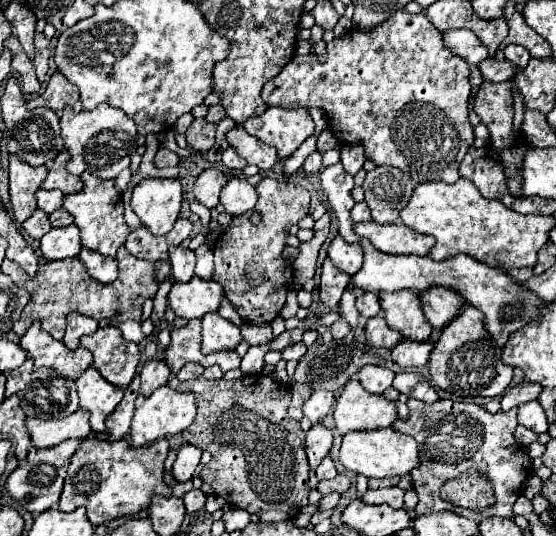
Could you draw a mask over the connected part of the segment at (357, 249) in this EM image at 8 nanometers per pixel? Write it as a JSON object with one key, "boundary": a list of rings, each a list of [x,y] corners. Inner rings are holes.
{"boundary":[[[340,235],[334,237],[334,241],[330,243],[328,247],[328,257],[330,261],[338,261],[340,263],[340,271],[352,275],[360,269],[360,263],[362,263],[362,247],[360,243],[348,243],[344,241]]]}

